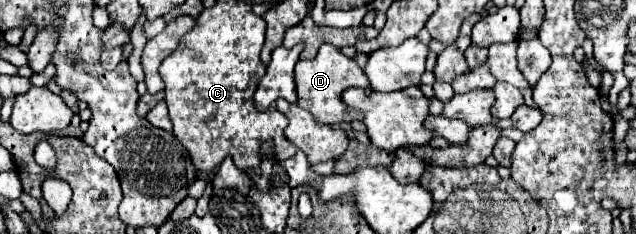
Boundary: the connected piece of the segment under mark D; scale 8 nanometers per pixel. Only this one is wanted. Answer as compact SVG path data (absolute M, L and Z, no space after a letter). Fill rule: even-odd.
M322 44L316 58L312 60L300 60L296 64L296 88L298 88L298 106L308 110L314 120L322 124L332 122L344 122L348 120L346 104L340 100L342 92L350 86L360 86L366 92L370 92L370 84L362 68L356 64L356 60L344 56L334 44Z

